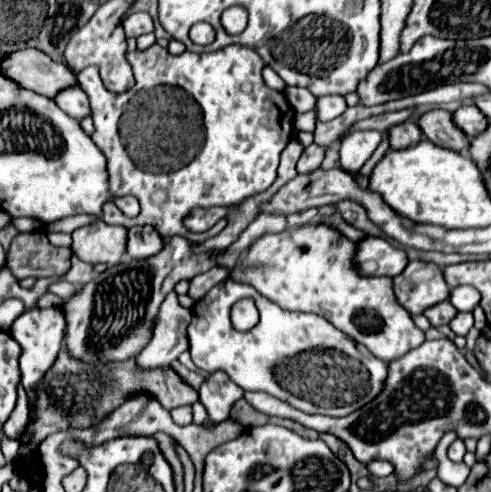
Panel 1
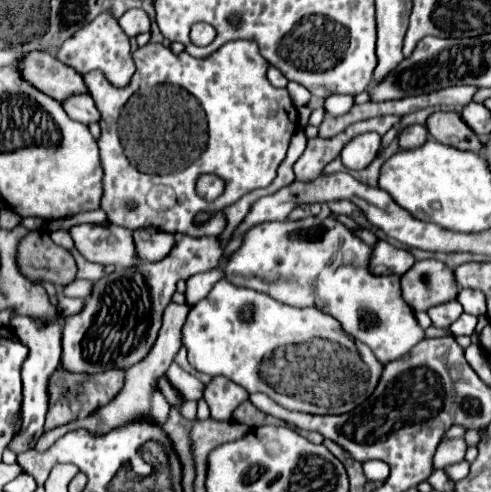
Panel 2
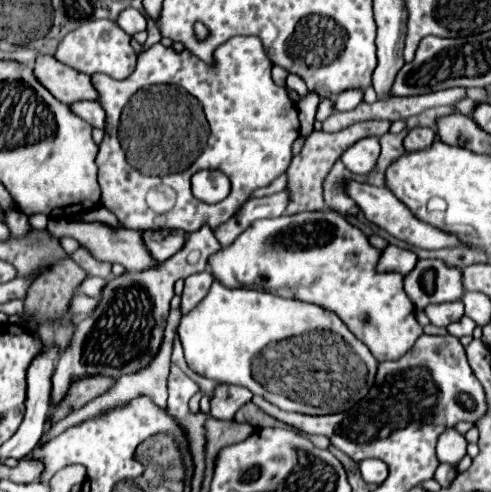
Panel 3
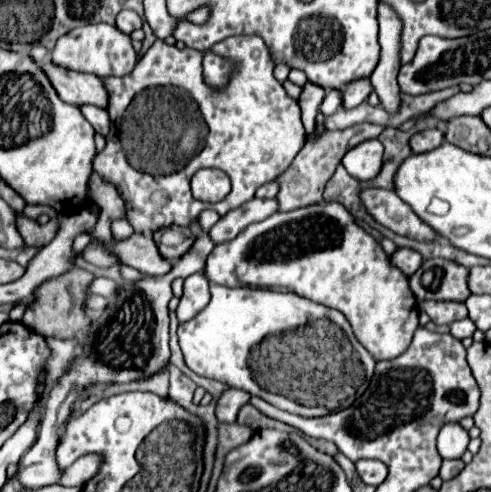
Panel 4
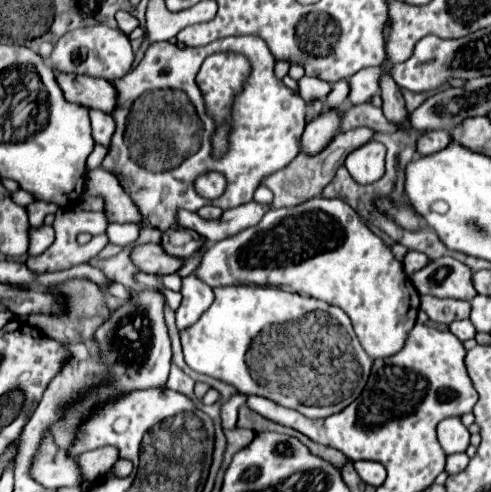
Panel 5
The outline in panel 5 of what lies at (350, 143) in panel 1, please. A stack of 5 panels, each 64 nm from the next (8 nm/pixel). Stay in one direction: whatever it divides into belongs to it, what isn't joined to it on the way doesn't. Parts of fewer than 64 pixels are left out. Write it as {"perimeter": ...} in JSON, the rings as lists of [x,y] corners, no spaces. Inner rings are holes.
{"perimeter":[[[370,140],[356,152],[350,152],[344,166],[358,184],[372,184],[384,176],[384,156],[384,144]]]}

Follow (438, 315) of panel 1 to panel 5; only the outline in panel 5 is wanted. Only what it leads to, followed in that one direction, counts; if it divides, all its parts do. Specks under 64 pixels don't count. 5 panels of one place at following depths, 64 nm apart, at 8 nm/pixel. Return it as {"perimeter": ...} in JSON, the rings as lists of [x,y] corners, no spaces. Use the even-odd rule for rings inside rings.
{"perimeter":[[[422,296],[420,308],[428,314],[432,322],[438,324],[452,324],[454,320],[464,320],[470,314],[470,302],[464,300],[452,300],[452,298],[434,298],[434,296]]]}

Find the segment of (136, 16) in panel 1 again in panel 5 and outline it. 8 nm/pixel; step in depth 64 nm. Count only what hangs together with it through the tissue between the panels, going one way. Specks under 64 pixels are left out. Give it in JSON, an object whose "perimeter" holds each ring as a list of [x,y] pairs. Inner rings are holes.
{"perimeter":[[[122,10],[116,14],[116,22],[118,22],[118,28],[120,28],[124,34],[130,34],[130,32],[138,26],[136,16],[132,16],[132,14],[128,14],[128,12],[122,12]]]}

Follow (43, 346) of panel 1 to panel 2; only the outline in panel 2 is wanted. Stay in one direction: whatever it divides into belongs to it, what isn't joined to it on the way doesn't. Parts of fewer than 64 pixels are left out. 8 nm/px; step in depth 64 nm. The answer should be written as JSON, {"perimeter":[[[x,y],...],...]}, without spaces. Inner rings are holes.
{"perimeter":[[[14,316],[12,318],[12,328],[14,328],[16,336],[20,336],[20,340],[24,340],[24,344],[28,344],[28,356],[26,356],[24,368],[22,368],[22,392],[24,392],[22,430],[8,444],[16,454],[20,454],[20,452],[26,452],[26,450],[34,448],[36,440],[44,432],[44,416],[46,416],[46,410],[48,410],[48,386],[46,386],[46,382],[60,362],[62,326],[56,320],[34,320],[30,316]]]}

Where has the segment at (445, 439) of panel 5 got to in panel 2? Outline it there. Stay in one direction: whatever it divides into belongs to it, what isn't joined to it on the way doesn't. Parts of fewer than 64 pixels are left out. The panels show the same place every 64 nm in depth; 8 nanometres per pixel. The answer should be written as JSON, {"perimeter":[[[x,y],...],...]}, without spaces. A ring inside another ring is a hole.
{"perimeter":[[[454,438],[454,440],[442,440],[436,454],[434,454],[434,470],[444,468],[448,464],[462,462],[466,454],[466,442],[464,438]]]}

